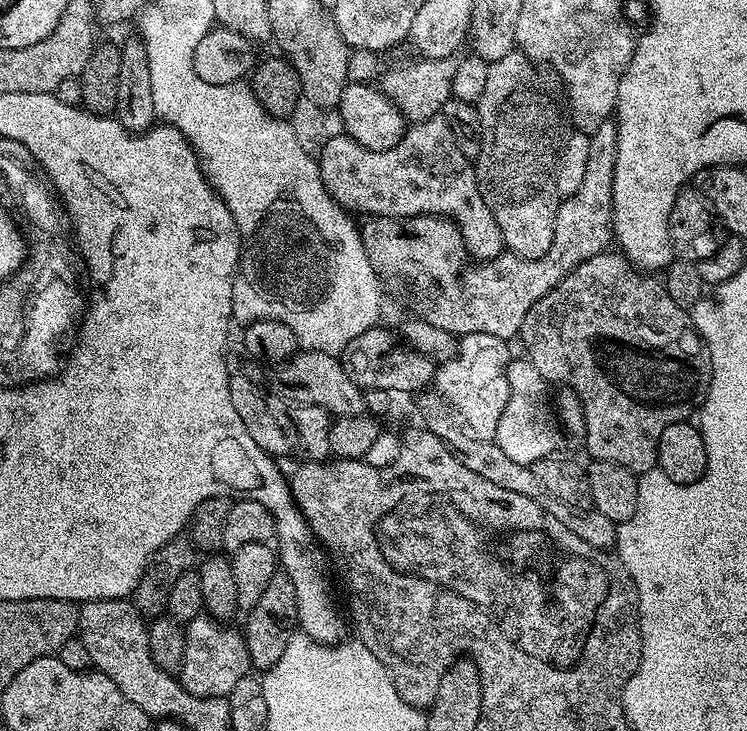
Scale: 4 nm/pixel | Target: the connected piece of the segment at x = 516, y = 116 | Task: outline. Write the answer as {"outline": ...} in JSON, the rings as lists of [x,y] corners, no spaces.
{"outline":[[[513,50],[510,54],[506,54],[506,58],[498,58],[498,62],[489,64],[486,70],[486,87],[482,89],[482,98],[475,104],[478,110],[478,118],[482,122],[482,150],[474,162],[478,194],[482,194],[482,202],[486,202],[486,207],[490,210],[490,214],[494,214],[494,222],[498,222],[498,230],[502,230],[505,249],[513,252],[516,256],[530,258],[531,260],[542,258],[542,254],[546,254],[546,250],[550,250],[550,242],[554,242],[554,222],[556,221],[556,212],[560,208],[562,199],[556,189],[556,162],[558,153],[564,147],[566,139],[566,131],[564,132],[564,120],[566,124],[565,105],[562,103],[562,100],[562,105],[560,105],[560,100],[556,97],[555,90],[548,85],[547,78],[540,72],[543,71],[533,64],[523,52]]]}

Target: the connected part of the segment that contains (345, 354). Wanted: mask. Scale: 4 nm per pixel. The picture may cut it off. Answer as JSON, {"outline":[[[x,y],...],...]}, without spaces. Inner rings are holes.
{"outline":[[[377,326],[358,334],[354,342],[345,346],[339,353],[340,365],[346,370],[350,382],[359,388],[370,390],[406,390],[419,394],[433,383],[437,365],[428,356],[418,354],[410,345],[405,344],[399,335],[387,332],[383,326]]]}

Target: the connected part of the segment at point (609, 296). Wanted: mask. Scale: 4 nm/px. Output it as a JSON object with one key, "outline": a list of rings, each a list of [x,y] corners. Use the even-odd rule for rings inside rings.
{"outline":[[[605,250],[594,254],[594,258],[586,258],[582,266],[578,266],[546,298],[538,298],[534,306],[530,306],[530,314],[526,314],[526,322],[522,322],[519,343],[524,343],[526,359],[542,374],[542,378],[548,381],[549,385],[564,384],[565,389],[576,393],[576,397],[582,402],[584,407],[584,435],[582,443],[588,447],[588,456],[593,460],[605,460],[606,462],[617,463],[624,466],[626,470],[639,474],[642,472],[651,472],[657,467],[656,451],[658,450],[658,438],[662,438],[662,430],[671,424],[679,424],[687,421],[688,416],[693,415],[694,410],[699,409],[704,402],[704,396],[708,393],[708,387],[712,381],[712,359],[708,353],[708,346],[704,343],[702,337],[696,333],[696,327],[692,324],[691,315],[681,306],[670,298],[665,290],[663,283],[659,279],[651,280],[651,275],[633,268],[624,255],[616,250]]]}

